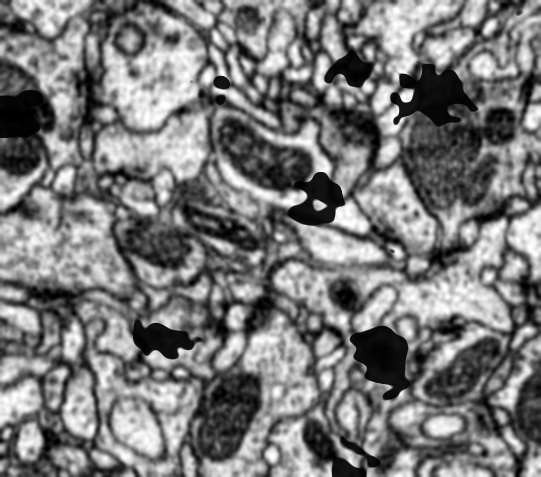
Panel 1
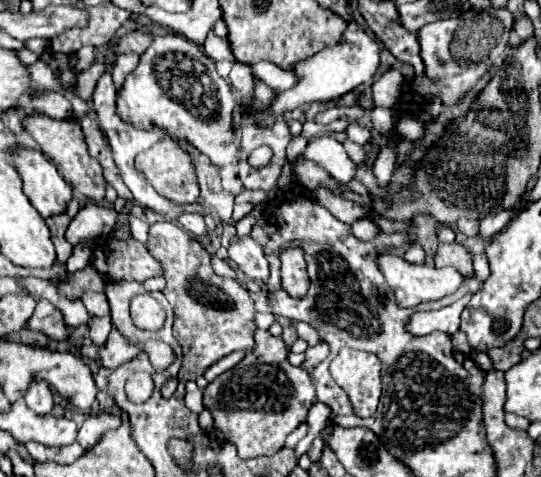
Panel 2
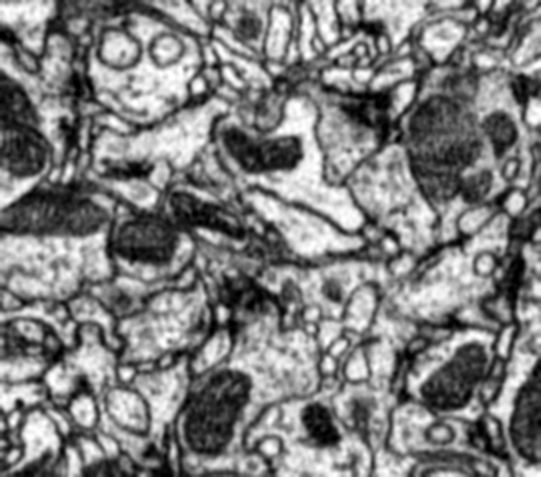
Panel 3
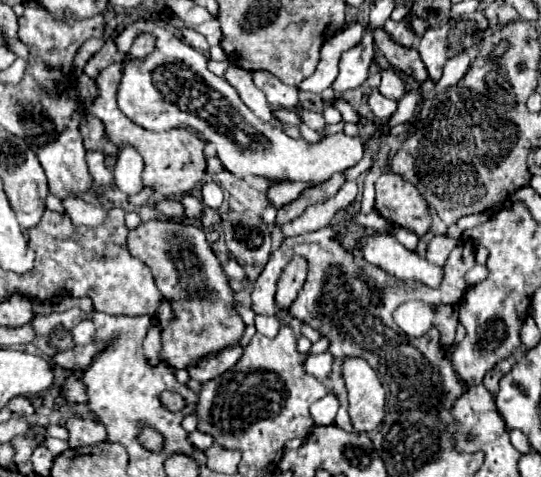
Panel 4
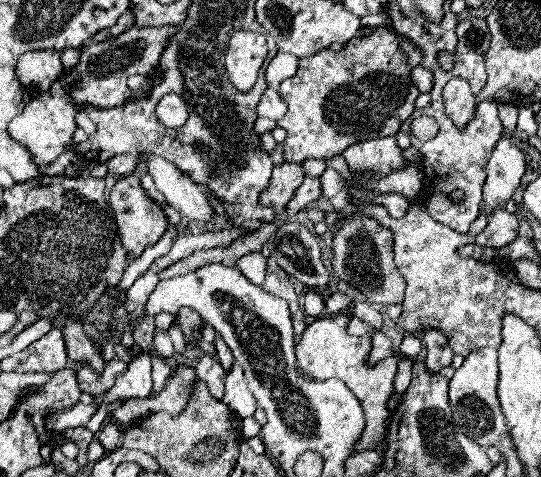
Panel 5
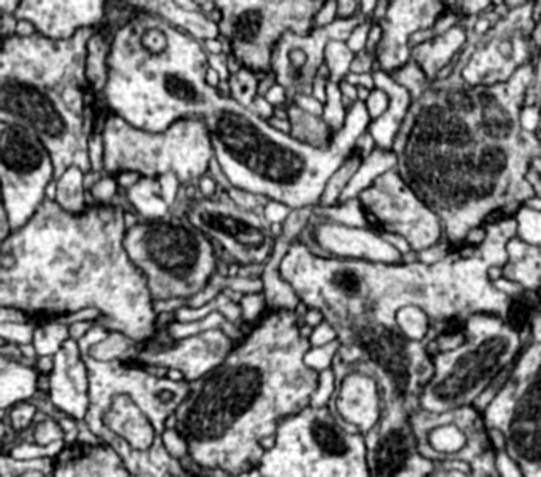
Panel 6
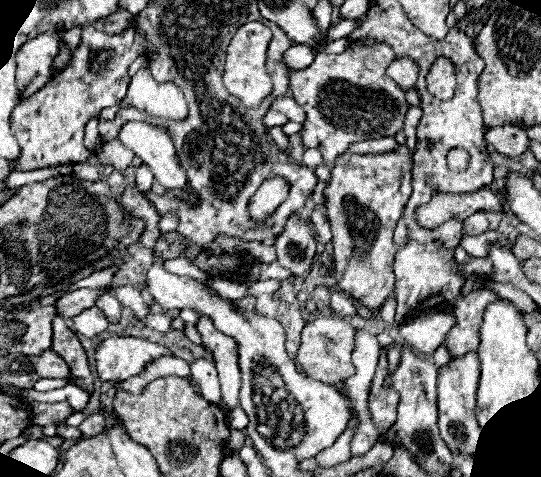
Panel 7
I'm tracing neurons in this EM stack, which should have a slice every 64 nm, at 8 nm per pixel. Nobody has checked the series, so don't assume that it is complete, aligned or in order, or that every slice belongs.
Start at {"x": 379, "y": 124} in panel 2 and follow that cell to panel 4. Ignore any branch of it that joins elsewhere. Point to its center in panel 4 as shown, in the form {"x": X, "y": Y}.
{"x": 382, "y": 109}

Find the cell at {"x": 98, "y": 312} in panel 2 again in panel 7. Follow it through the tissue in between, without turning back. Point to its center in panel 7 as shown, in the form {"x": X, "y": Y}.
{"x": 476, "y": 246}

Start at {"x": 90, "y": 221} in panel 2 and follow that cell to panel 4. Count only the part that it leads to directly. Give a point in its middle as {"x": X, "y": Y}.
{"x": 82, "y": 214}

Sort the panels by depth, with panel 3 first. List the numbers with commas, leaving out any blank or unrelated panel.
3, 1, 6, 5, 4, 7, 2

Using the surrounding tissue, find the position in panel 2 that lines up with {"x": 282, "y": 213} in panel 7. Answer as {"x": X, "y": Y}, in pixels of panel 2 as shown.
{"x": 273, "y": 271}

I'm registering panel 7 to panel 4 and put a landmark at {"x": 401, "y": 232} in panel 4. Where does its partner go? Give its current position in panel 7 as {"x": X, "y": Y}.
{"x": 150, "y": 190}

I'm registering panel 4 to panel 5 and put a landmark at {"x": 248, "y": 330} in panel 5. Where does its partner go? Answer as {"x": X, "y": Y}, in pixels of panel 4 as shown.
{"x": 259, "y": 141}

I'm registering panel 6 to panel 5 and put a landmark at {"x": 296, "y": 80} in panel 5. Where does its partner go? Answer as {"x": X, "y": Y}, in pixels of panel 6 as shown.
{"x": 301, "y": 392}

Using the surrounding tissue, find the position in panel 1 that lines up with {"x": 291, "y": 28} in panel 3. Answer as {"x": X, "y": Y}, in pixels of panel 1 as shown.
{"x": 292, "y": 31}

